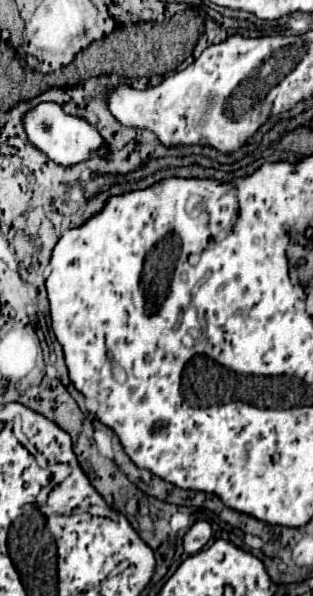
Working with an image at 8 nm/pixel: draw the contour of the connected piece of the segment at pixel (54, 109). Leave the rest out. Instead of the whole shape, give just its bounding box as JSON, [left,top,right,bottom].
[24,103,108,167]

